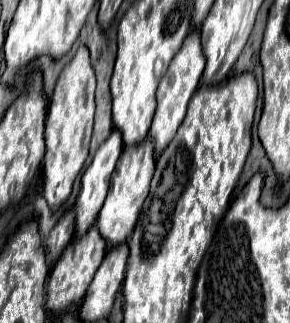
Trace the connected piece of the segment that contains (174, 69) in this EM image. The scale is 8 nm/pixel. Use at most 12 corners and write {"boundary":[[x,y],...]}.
{"boundary":[[192,31],[158,85],[156,155],[174,139],[206,59]]}

